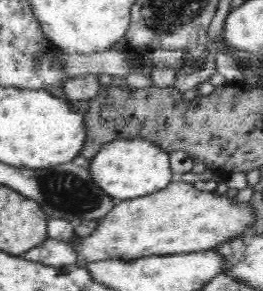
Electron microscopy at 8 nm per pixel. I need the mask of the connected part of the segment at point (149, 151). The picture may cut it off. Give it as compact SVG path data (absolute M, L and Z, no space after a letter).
M117 139L107 143L90 160L88 169L97 186L116 202L149 195L174 181L169 152L148 139Z

